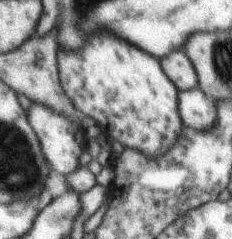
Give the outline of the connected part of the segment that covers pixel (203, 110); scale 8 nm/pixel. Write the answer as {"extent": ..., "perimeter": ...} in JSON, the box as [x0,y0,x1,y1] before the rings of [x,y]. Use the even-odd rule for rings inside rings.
{"extent":[179,86,216,132],"perimeter":[[[198,86],[179,92],[179,112],[183,126],[198,132],[210,130],[216,122],[216,106],[212,98],[202,94]]]}

